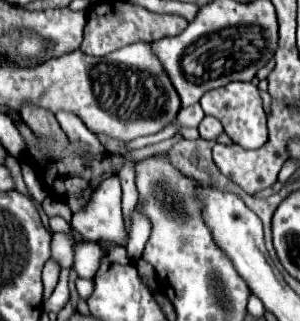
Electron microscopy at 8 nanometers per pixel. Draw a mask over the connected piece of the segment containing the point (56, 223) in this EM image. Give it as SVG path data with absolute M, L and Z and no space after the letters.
M53 216L53 218L49 218L49 228L51 228L51 232L61 232L61 234L69 234L69 236L73 236L69 222L65 222L61 216Z

